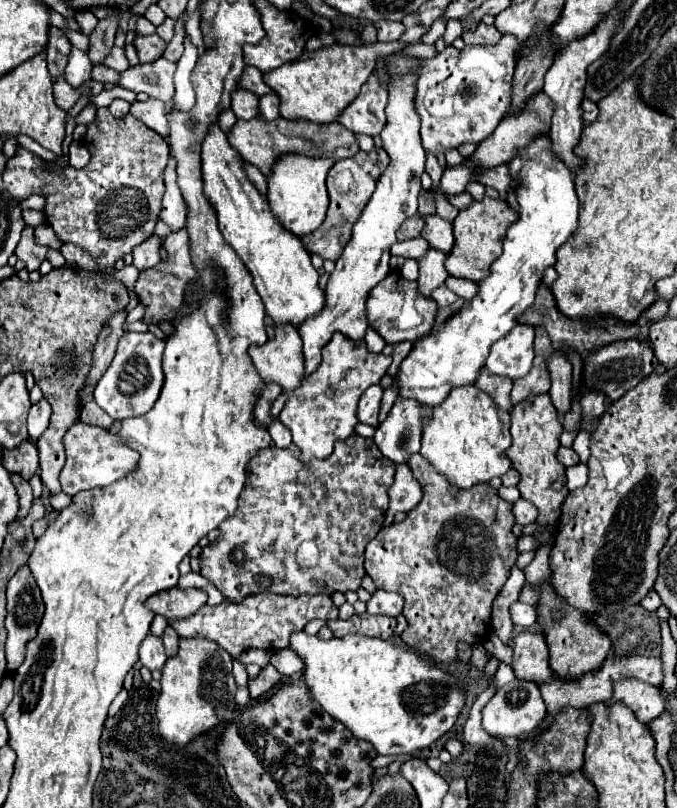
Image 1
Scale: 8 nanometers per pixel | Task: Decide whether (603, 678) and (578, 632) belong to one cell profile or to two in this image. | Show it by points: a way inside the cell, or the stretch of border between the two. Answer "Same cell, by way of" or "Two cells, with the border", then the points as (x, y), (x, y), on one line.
Two cells, with the border (557, 678), (573, 679), (581, 677), (590, 671), (598, 670), (606, 660), (606, 657), (612, 653)

